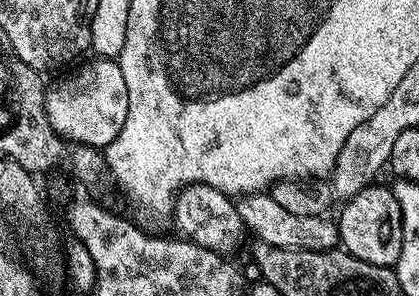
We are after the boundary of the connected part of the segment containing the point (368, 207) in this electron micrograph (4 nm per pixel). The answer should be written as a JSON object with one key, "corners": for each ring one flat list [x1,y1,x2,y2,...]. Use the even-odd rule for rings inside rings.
{"corners":[[372,186,361,190,352,200,342,205,343,213,337,217,339,226,339,244,342,251,350,256,355,256,361,262,369,262,378,268,391,268,398,262,398,255,402,250,402,214,395,201,394,194,390,187,379,188]]}

